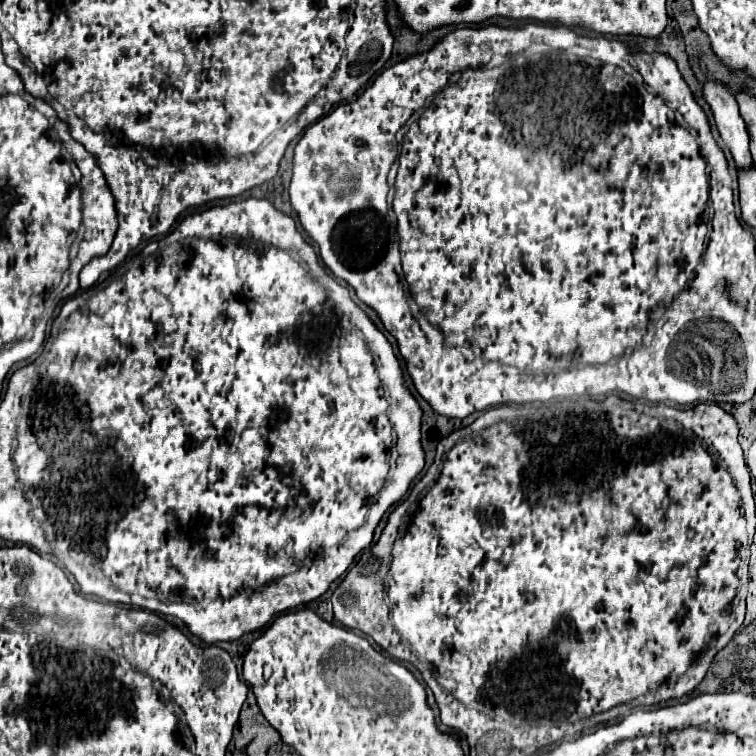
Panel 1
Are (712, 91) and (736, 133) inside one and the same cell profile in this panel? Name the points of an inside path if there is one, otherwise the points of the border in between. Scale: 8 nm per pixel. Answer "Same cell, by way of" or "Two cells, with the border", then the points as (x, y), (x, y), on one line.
Same cell, by way of (723, 114)

